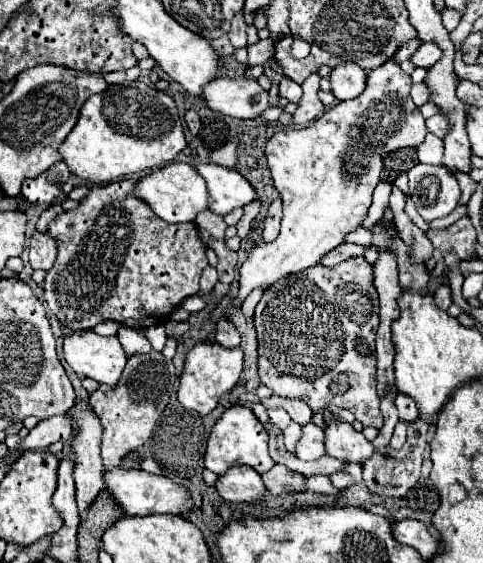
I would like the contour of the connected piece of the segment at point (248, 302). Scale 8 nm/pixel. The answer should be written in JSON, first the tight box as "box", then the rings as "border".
{"box":[242,290,262,318],"border":[[[252,290],[248,296],[246,296],[246,300],[244,300],[244,304],[242,304],[242,310],[246,310],[246,314],[252,318],[254,316],[254,308],[256,308],[256,304],[258,304],[258,300],[262,298],[262,290]]]}

